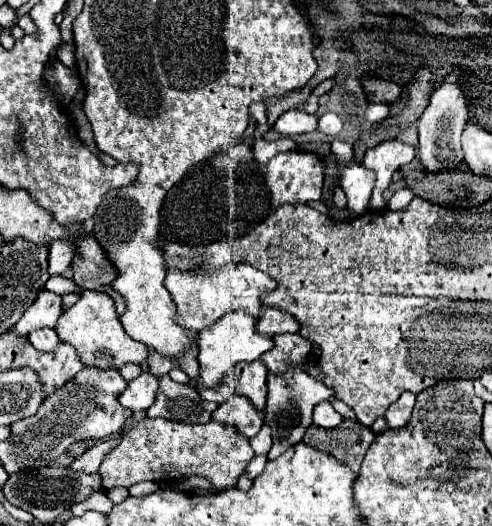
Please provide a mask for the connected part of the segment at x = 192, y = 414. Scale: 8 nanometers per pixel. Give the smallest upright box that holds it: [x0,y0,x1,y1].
[147,375,217,423]

